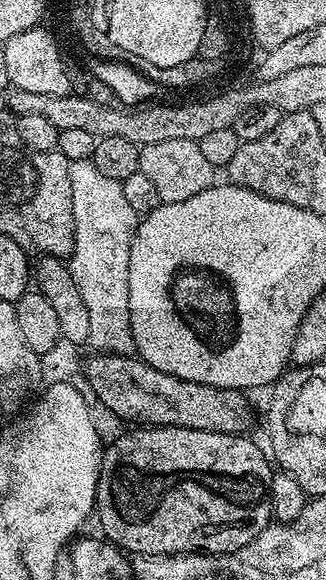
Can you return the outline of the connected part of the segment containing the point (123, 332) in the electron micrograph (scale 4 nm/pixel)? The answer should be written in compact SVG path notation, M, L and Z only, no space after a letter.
M72 160L69 164L69 186L73 186L73 222L75 241L67 260L67 269L81 290L81 298L89 310L89 344L96 353L112 352L118 356L130 356L135 352L133 330L129 322L129 250L135 237L135 227L140 217L125 202L122 180L108 178L101 174L91 160Z

